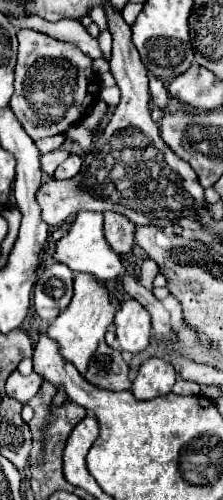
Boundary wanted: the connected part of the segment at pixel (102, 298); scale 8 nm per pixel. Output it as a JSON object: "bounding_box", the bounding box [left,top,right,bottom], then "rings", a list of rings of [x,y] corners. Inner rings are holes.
{"bounding_box":[47,273,121,375],"rings":[[[75,273],[75,295],[69,307],[47,327],[47,335],[59,345],[59,353],[63,355],[63,359],[73,363],[81,375],[85,375],[87,363],[91,361],[91,355],[101,343],[107,325],[113,321],[119,305],[121,303],[115,303],[115,297],[107,289],[105,281],[99,281],[95,275],[89,273]]]}

